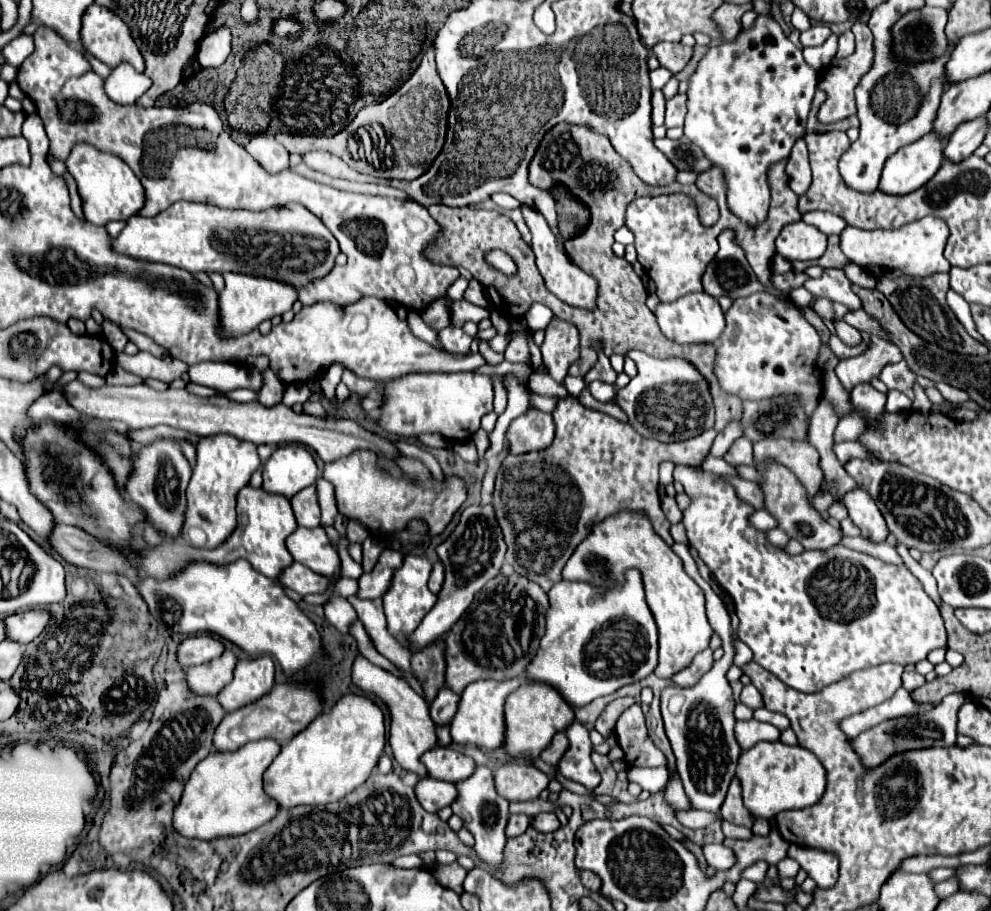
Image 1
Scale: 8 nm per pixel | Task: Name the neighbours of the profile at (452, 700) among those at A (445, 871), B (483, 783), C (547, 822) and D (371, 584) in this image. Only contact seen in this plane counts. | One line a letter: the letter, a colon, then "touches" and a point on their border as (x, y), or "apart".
A: apart
B: apart
C: apart
D: apart

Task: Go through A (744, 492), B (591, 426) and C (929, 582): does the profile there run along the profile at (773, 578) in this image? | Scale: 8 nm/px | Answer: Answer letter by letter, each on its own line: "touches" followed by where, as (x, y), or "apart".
A: touches (738, 494)
B: touches (684, 465)
C: touches (921, 584)

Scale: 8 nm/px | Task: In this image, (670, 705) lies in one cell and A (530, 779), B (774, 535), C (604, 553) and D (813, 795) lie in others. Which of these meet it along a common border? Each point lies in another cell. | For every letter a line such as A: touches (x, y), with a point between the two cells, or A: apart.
A: apart
B: apart
C: touches (698, 586)
D: touches (737, 763)

